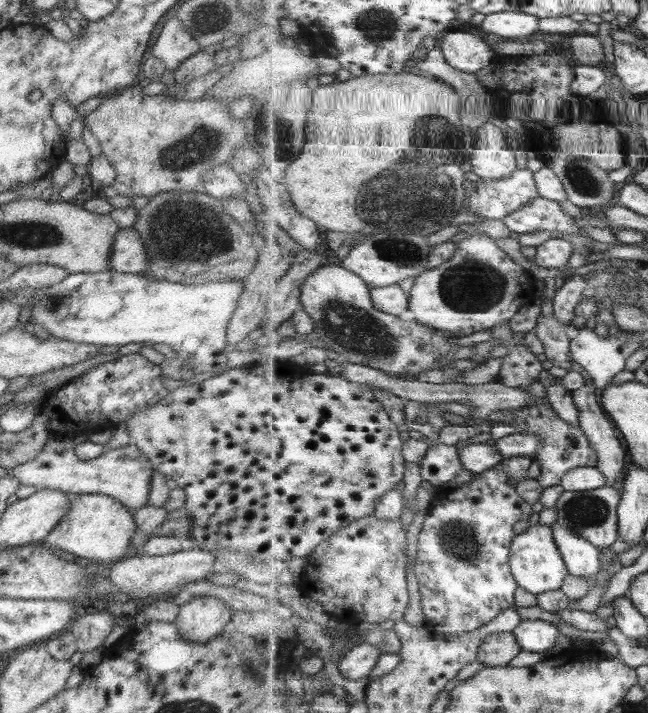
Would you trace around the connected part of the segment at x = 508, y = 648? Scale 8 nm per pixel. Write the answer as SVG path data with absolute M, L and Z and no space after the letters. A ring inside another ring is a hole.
M512 632L491 633L486 636L478 650L478 661L484 666L507 665L522 648Z

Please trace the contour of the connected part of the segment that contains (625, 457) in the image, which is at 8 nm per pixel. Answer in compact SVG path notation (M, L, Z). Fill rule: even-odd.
M587 382L588 385L583 385L579 390L572 391L572 397L578 408L578 417L580 420L580 427L586 432L587 438L591 441L594 449L599 455L599 465L597 468L603 472L603 476L607 478L607 486L620 487L621 482L625 478L625 469L627 469L627 461L630 461L628 451L623 450L623 444L619 442L617 436L617 429L614 422L610 419L606 410L601 408L597 392L595 392L596 385Z

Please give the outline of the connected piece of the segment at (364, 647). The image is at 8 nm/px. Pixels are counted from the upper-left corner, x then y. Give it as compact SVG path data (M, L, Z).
M361 643L347 651L339 660L340 674L349 680L367 678L381 660L382 650L379 645L375 648L367 643Z

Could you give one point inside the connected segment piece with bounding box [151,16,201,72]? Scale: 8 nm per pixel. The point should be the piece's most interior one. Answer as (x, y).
(174, 45)

